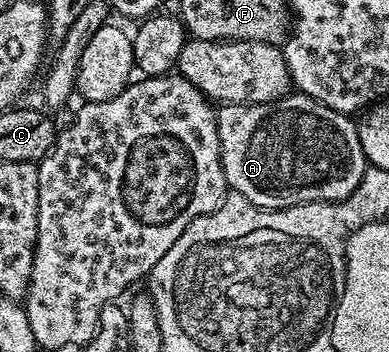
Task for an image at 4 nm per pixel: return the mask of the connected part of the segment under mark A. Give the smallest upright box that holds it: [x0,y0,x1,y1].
[217,93,368,211]

